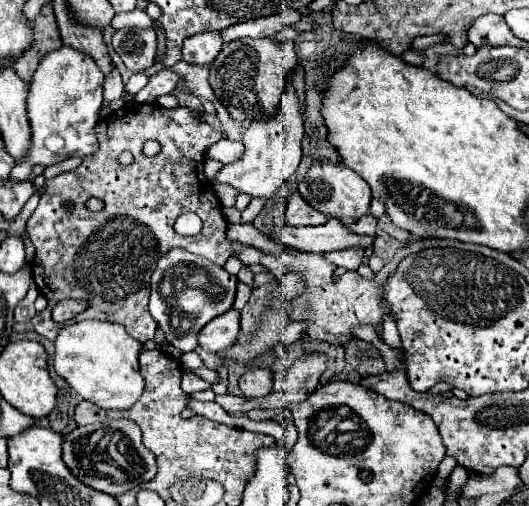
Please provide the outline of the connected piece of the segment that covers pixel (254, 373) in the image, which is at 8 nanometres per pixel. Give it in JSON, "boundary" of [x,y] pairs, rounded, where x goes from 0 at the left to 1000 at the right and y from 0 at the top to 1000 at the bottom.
{"boundary":[[[471,725],[452,753],[452,765],[467,789],[486,789],[512,777],[516,765],[516,737],[509,729]]]}

